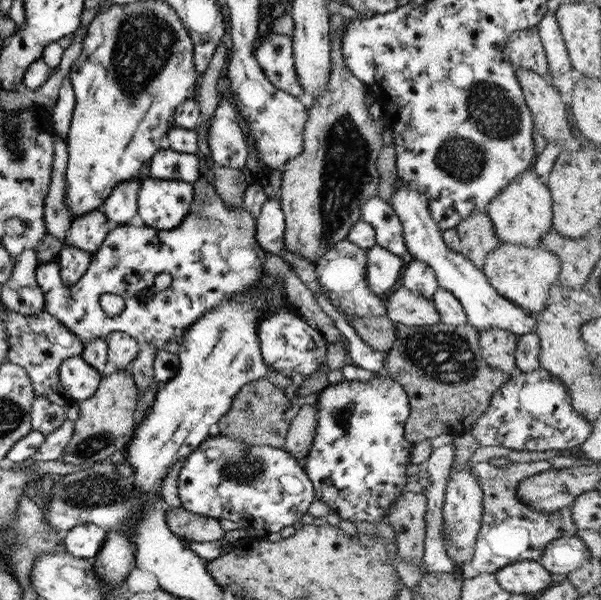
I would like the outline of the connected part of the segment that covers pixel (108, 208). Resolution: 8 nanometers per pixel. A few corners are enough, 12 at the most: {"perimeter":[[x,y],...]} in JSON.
{"perimeter":[[141,179],[118,183],[102,205],[113,225],[137,213]]}

